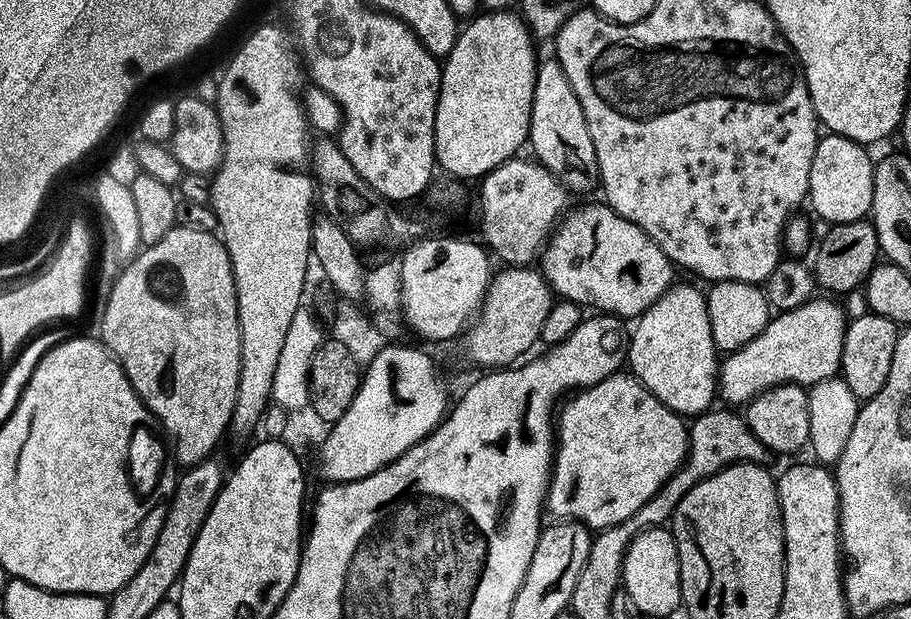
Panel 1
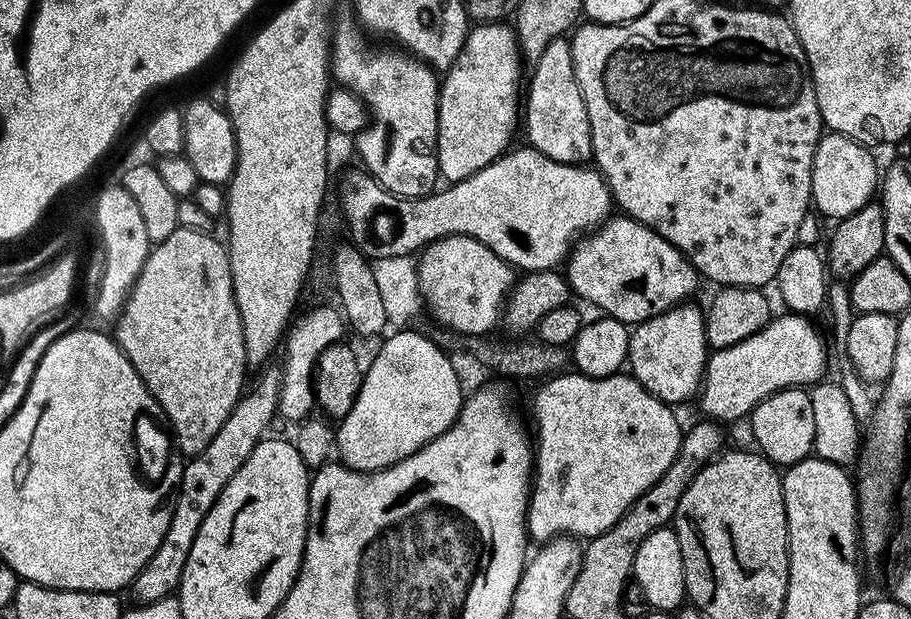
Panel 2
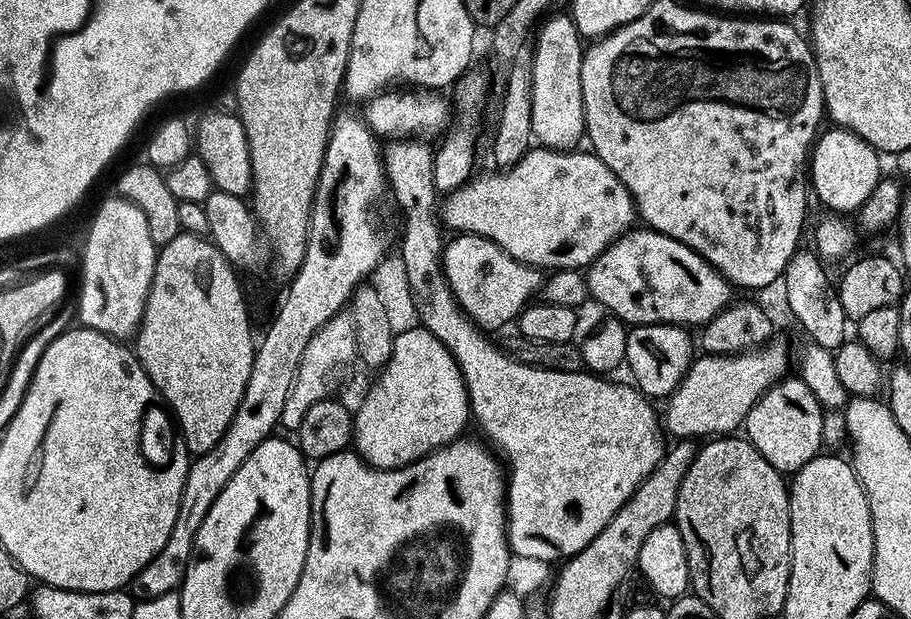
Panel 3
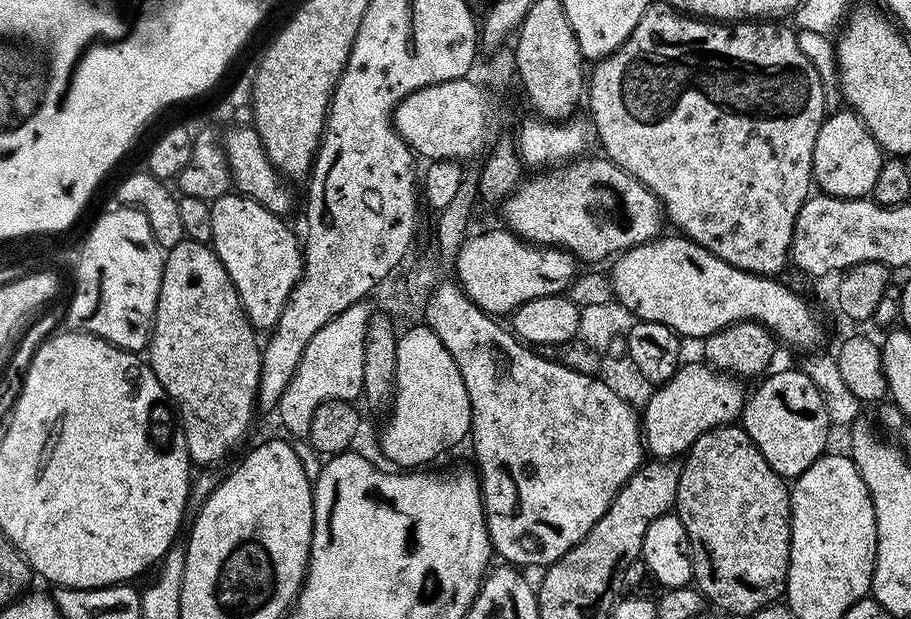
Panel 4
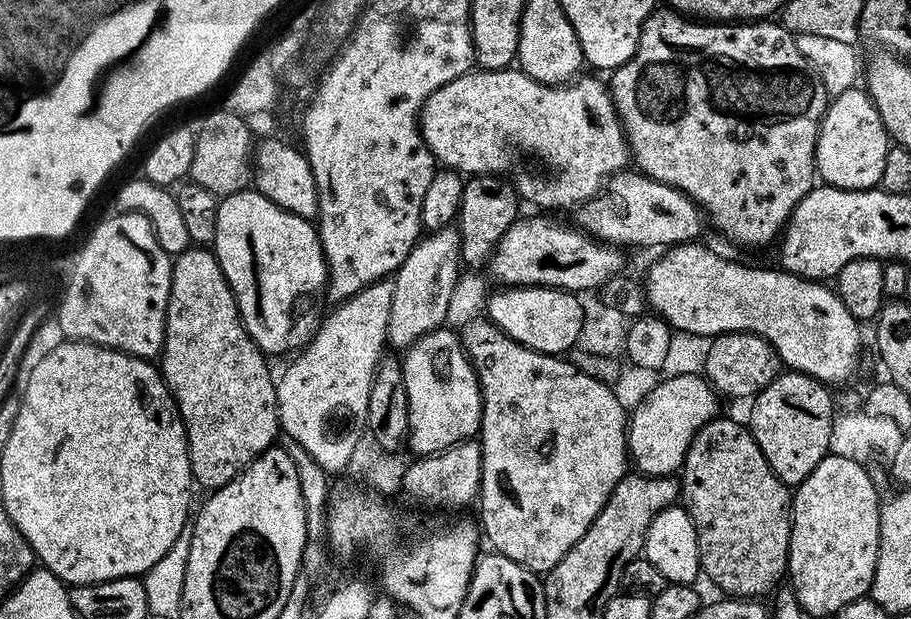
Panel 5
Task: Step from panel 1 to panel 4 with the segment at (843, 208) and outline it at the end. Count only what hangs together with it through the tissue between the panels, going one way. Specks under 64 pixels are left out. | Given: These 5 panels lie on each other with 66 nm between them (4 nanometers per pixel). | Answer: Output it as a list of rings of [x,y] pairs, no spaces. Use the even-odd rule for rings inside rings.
[[[851,110],[843,111],[833,116],[831,113],[818,130],[812,155],[814,184],[821,193],[830,196],[867,197],[874,182],[878,182],[878,170],[882,170],[886,156],[860,117]]]

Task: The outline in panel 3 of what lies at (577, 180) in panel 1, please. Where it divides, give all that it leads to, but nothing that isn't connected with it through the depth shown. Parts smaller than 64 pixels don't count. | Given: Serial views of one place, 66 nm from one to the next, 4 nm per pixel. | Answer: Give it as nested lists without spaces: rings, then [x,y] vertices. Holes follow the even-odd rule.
[[[571,15],[552,16],[535,33],[536,48],[532,53],[532,135],[543,147],[553,150],[572,150],[585,135],[584,103],[582,102],[582,58],[584,48],[582,37],[576,31],[576,23]]]

